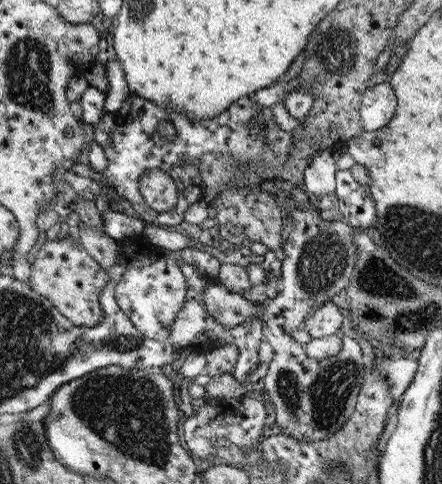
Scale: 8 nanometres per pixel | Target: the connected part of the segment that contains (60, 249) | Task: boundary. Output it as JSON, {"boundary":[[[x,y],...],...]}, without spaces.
{"boundary":[[[54,234],[44,243],[31,265],[31,287],[48,299],[57,311],[72,321],[74,325],[94,328],[102,323],[104,312],[100,298],[108,281],[102,268],[73,236]]]}

